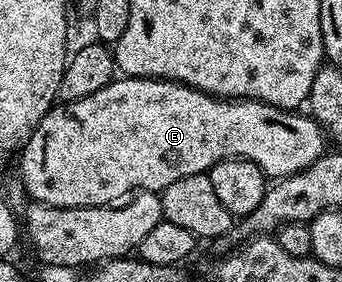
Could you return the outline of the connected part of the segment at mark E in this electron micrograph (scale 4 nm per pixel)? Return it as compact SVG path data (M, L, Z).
M116 77L109 85L105 85L105 89L97 89L93 97L85 97L76 103L52 106L47 116L39 122L37 129L29 137L27 144L21 149L21 154L18 156L20 159L17 178L23 185L26 198L36 203L44 203L50 207L106 207L135 192L162 193L166 187L173 185L173 181L181 181L181 177L210 172L213 165L226 159L248 159L258 165L264 175L272 180L284 179L293 173L303 171L309 165L313 165L313 161L320 159L325 154L323 143L325 144L323 130L315 124L310 114L300 113L298 110L283 111L268 103L260 103L257 99L220 99L218 95L207 95L195 87L187 87L183 83L176 83L170 79Z

